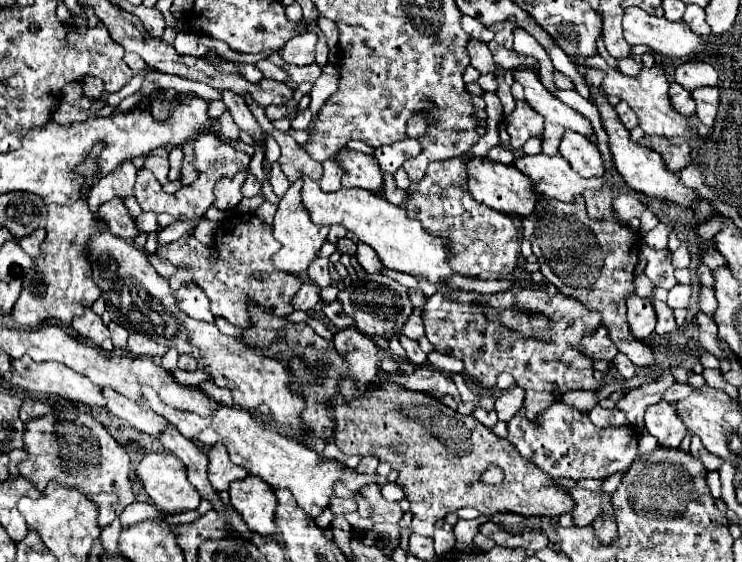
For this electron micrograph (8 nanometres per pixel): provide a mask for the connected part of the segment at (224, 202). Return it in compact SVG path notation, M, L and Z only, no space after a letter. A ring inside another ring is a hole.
M240 171L240 175L236 175L234 179L220 179L214 187L214 207L222 209L222 211L230 211L232 207L236 207L242 201L242 193L240 187L246 179L246 171Z

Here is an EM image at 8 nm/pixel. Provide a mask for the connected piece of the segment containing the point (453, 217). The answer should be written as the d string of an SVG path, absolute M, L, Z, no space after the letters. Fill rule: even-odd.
M484 93L486 101L486 135L480 137L478 145L472 147L468 153L448 161L434 161L428 165L426 175L420 183L410 183L406 189L408 199L400 203L404 211L408 211L410 219L422 223L422 227L436 237L448 239L448 263L456 275L462 277L478 277L482 271L490 271L496 275L508 275L518 265L520 255L520 233L510 215L494 211L468 193L466 185L466 161L468 157L486 157L488 149L498 145L498 123L502 115L502 103L496 93Z

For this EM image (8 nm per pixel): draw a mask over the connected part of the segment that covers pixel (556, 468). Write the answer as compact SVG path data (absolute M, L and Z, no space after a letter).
M556 403L542 413L538 423L532 423L524 417L524 409L520 409L510 421L510 443L540 467L550 477L568 477L568 479L582 479L582 477L608 477L614 473L622 473L630 467L630 463L638 455L638 431L630 425L620 427L606 427L598 429L590 417L566 403Z

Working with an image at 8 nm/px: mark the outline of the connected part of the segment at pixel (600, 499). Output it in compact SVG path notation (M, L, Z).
M572 487L572 489L568 489L568 493L572 493L572 499L574 499L574 509L570 511L574 527L590 525L596 519L596 515L600 515L600 513L614 515L614 507L610 503L608 493L586 491L580 487Z

